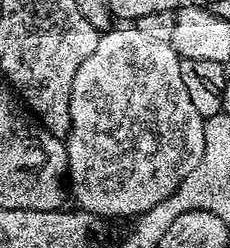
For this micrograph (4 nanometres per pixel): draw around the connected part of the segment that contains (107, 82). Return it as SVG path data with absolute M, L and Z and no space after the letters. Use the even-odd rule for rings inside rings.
M116 26L101 35L98 46L82 66L78 66L78 74L74 74L72 93L70 94L70 118L72 129L66 137L68 149L68 174L70 181L70 192L76 195L76 200L81 209L92 213L93 217L100 216L132 216L139 218L144 212L148 212L158 202L175 195L179 190L179 184L184 178L202 162L206 138L204 137L205 116L198 114L194 102L190 98L186 72L180 69L181 57L177 49L171 43L158 42L157 39L144 34L139 26Z

